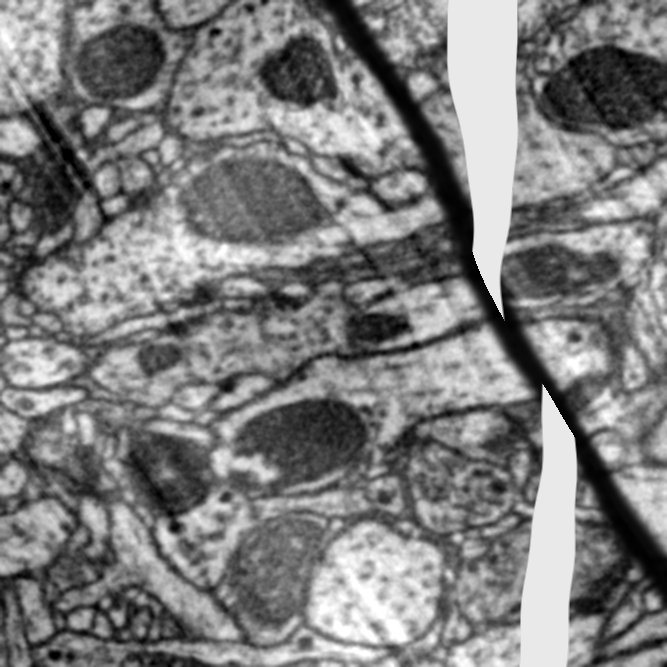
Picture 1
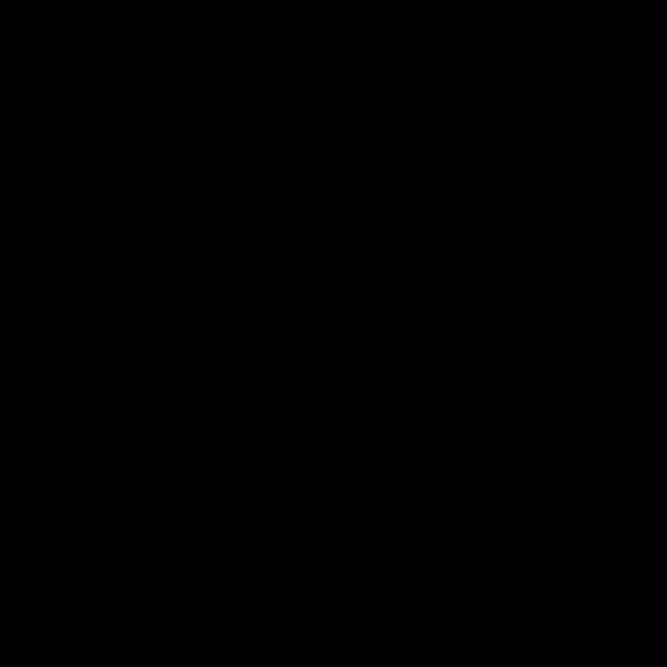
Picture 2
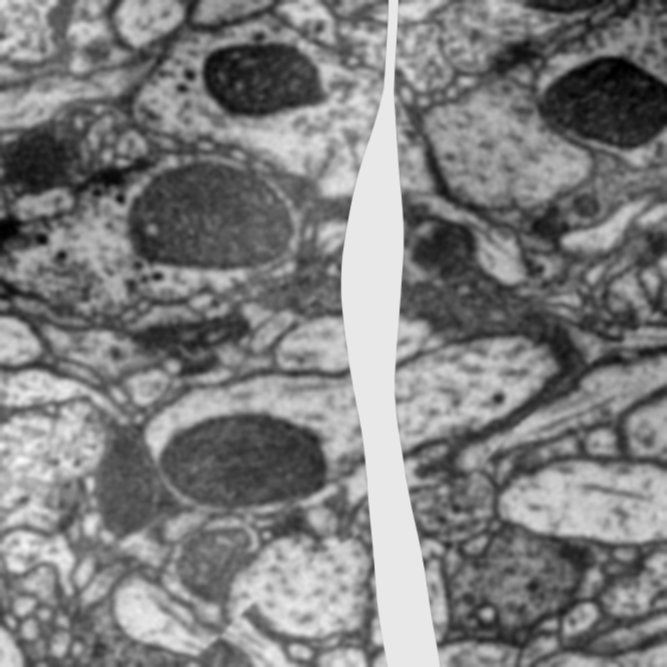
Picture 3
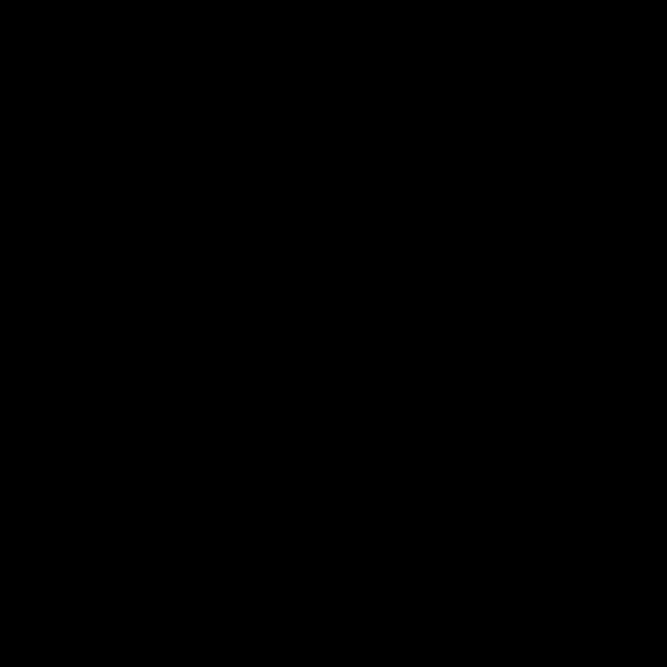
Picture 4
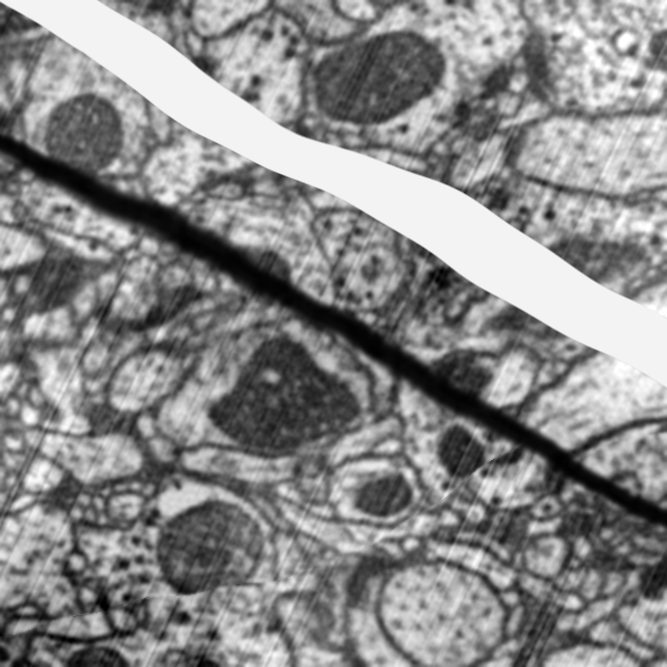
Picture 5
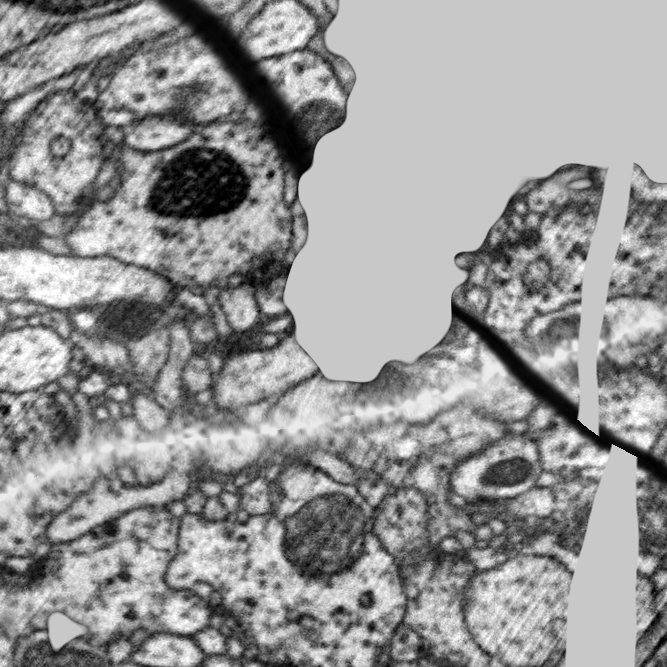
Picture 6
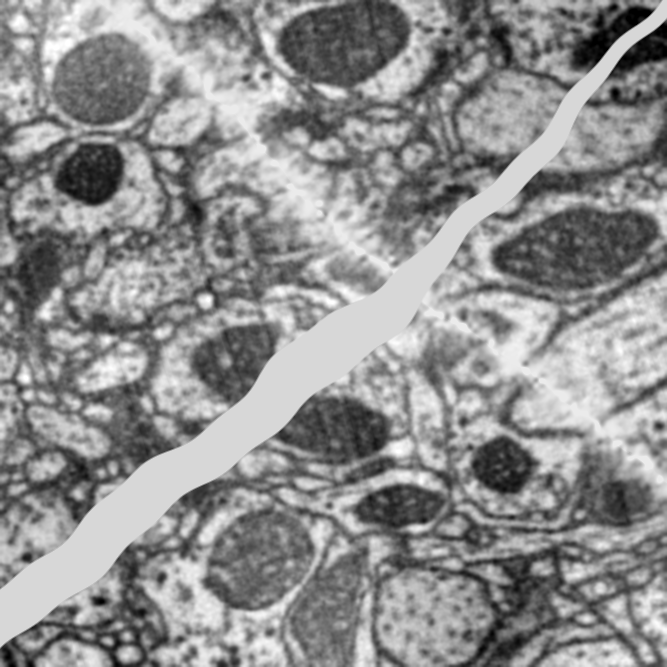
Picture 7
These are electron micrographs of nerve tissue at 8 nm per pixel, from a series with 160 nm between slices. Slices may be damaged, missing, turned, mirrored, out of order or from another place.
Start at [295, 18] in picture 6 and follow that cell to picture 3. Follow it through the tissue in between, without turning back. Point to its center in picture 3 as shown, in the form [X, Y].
[148, 14]

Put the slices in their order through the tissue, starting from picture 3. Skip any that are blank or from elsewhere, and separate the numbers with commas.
3, 1, 7, 5, 6

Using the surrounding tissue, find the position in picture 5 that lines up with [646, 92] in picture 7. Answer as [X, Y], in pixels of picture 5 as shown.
[655, 106]

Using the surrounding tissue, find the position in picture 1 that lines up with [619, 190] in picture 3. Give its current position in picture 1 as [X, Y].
[609, 174]

